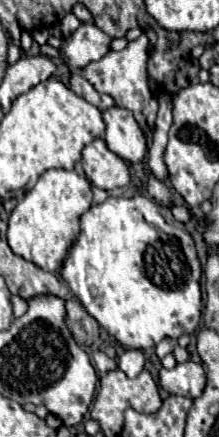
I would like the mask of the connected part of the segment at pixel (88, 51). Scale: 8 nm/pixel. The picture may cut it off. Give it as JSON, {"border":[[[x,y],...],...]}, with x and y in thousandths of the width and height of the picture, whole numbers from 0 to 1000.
{"border":[[[416,50],[370,55],[315,87],[288,87],[288,78],[269,73],[260,82],[288,96],[288,119],[315,146],[342,156],[379,156],[406,142],[452,137],[498,119],[507,87]]]}

